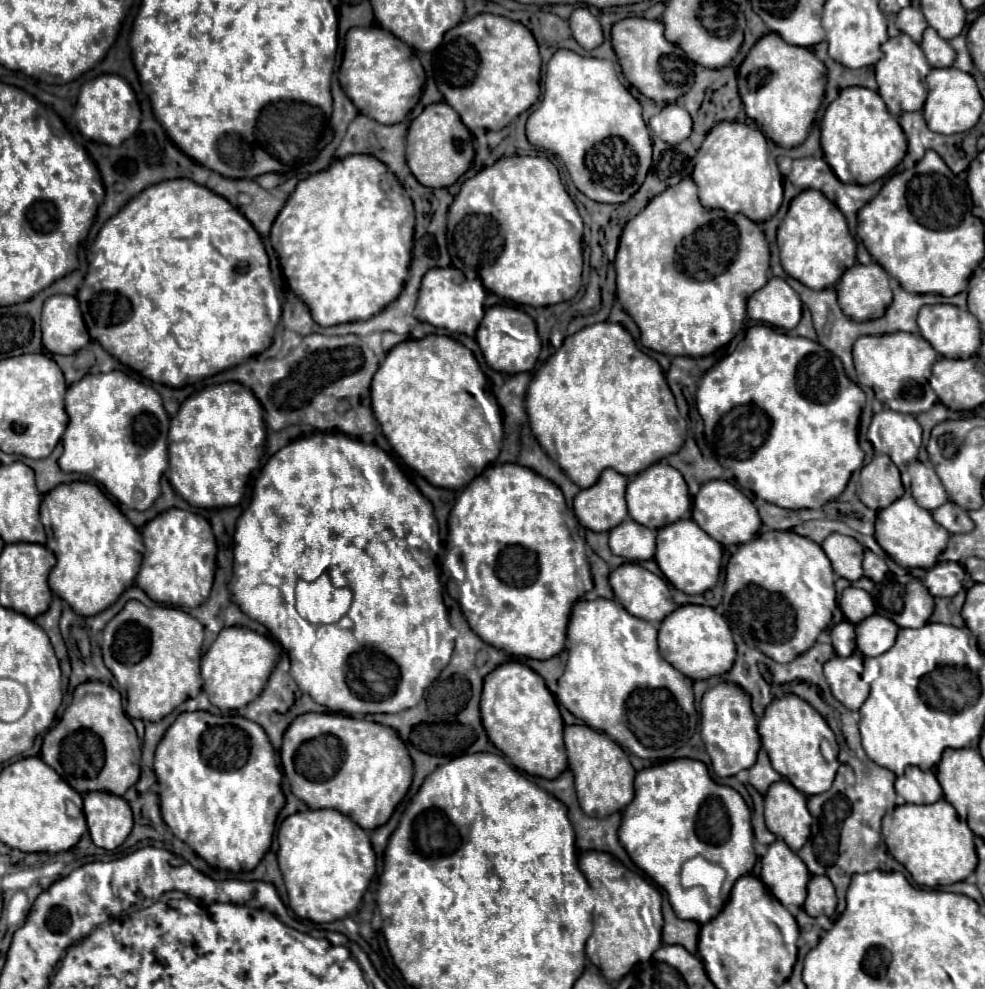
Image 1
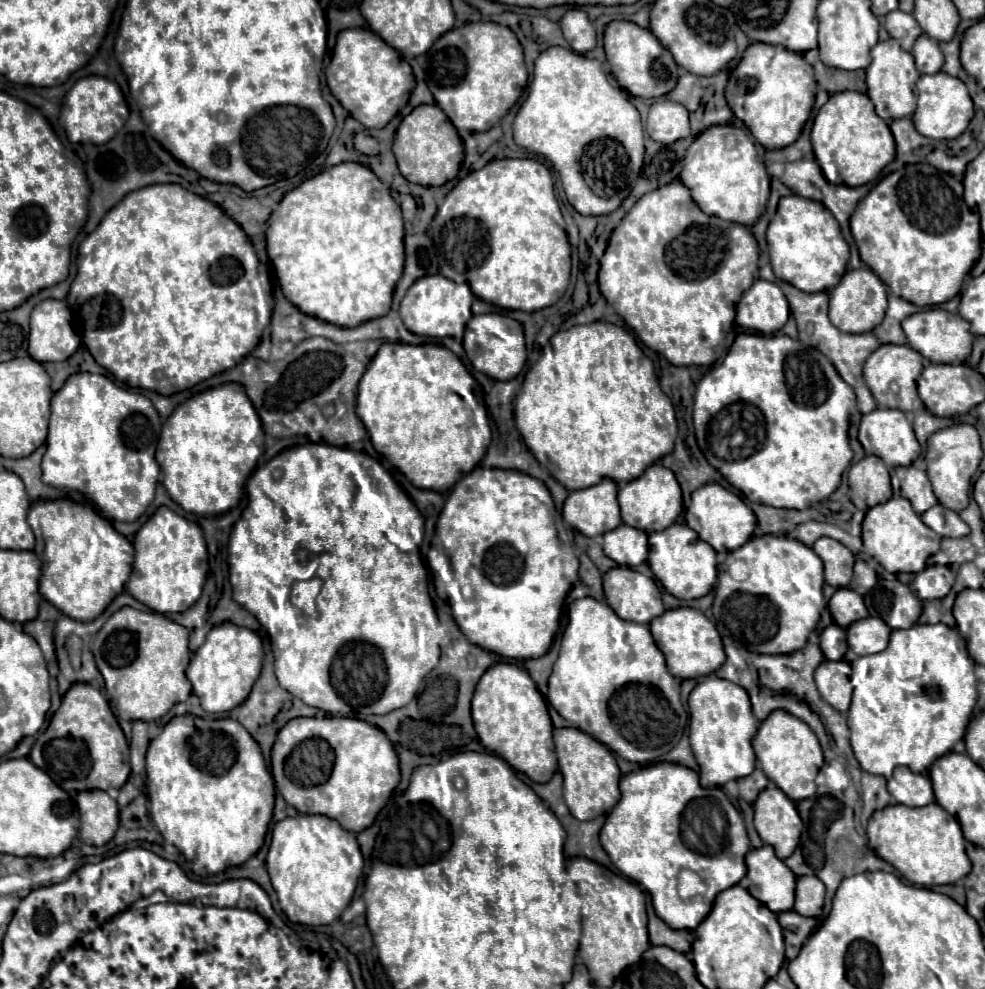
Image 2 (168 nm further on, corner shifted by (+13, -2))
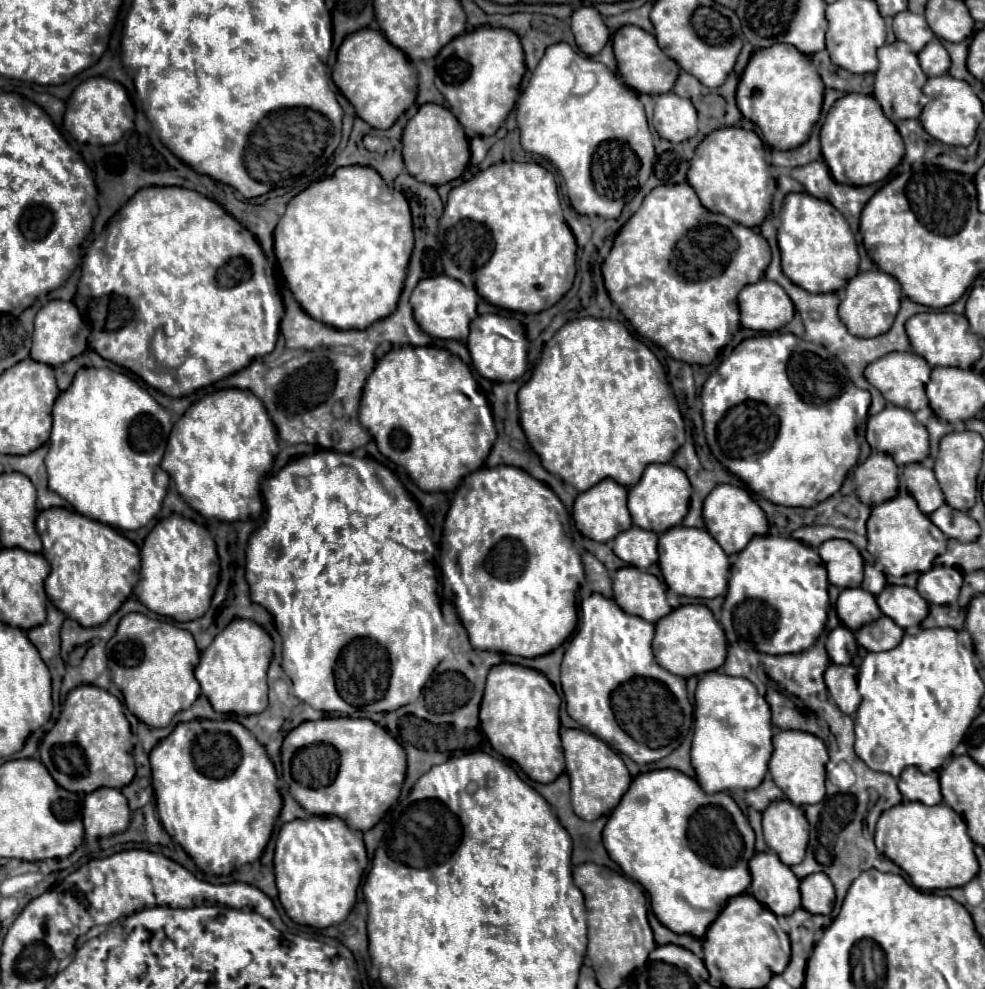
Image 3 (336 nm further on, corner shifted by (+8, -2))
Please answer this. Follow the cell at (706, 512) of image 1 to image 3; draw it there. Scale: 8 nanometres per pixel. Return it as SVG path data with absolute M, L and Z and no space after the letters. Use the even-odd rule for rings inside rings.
M719 484L705 498L705 502L703 502L703 522L705 522L707 532L725 550L725 554L741 552L753 536L767 534L767 530L769 530L765 512L759 508L759 504L749 496L747 490L731 486L731 484Z

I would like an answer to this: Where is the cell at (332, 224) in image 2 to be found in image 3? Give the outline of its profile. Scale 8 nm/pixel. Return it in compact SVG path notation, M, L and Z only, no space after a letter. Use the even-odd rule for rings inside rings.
M343 166L333 176L305 188L287 204L273 238L275 256L289 290L315 320L339 330L363 330L397 308L413 250L411 212L405 196L389 188L373 168Z

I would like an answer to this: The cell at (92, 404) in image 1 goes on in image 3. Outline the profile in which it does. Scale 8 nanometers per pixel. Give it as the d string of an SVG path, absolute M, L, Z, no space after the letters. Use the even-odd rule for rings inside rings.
M81 368L75 374L73 384L59 394L53 406L53 430L49 438L49 454L45 458L49 490L57 492L87 518L117 530L137 530L159 512L167 492L169 474L159 464L169 432L169 414L133 378L109 368Z

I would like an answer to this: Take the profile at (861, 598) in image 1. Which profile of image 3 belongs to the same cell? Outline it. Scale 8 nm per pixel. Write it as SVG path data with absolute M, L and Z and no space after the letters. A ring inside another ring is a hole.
M847 588L839 594L836 603L829 607L834 607L840 620L840 625L847 626L849 630L859 630L863 624L869 624L881 616L881 610L877 608L875 596L871 592L865 592L863 588Z

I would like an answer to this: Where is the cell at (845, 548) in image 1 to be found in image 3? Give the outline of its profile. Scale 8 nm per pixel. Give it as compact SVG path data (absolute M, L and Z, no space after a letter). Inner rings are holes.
M827 540L819 546L819 556L827 566L829 582L837 588L857 588L863 580L863 558L847 540Z

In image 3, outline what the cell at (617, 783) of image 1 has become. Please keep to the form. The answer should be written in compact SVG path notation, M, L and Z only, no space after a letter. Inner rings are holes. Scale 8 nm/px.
M561 728L560 737L567 762L567 774L571 778L573 812L583 820L597 820L599 816L609 814L619 804L621 796L631 784L631 774L625 768L621 756L611 750L603 740L585 730Z

